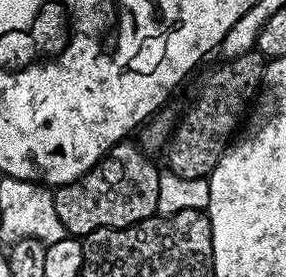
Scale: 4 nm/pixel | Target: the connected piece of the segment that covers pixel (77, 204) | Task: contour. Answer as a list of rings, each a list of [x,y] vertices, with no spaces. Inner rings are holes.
[[[127,138],[107,152],[99,164],[92,166],[92,170],[83,172],[78,180],[57,185],[53,189],[54,205],[56,214],[60,214],[60,222],[64,222],[67,233],[75,238],[84,238],[101,228],[127,228],[155,215],[159,197],[160,168],[150,160],[153,159],[133,139]]]

